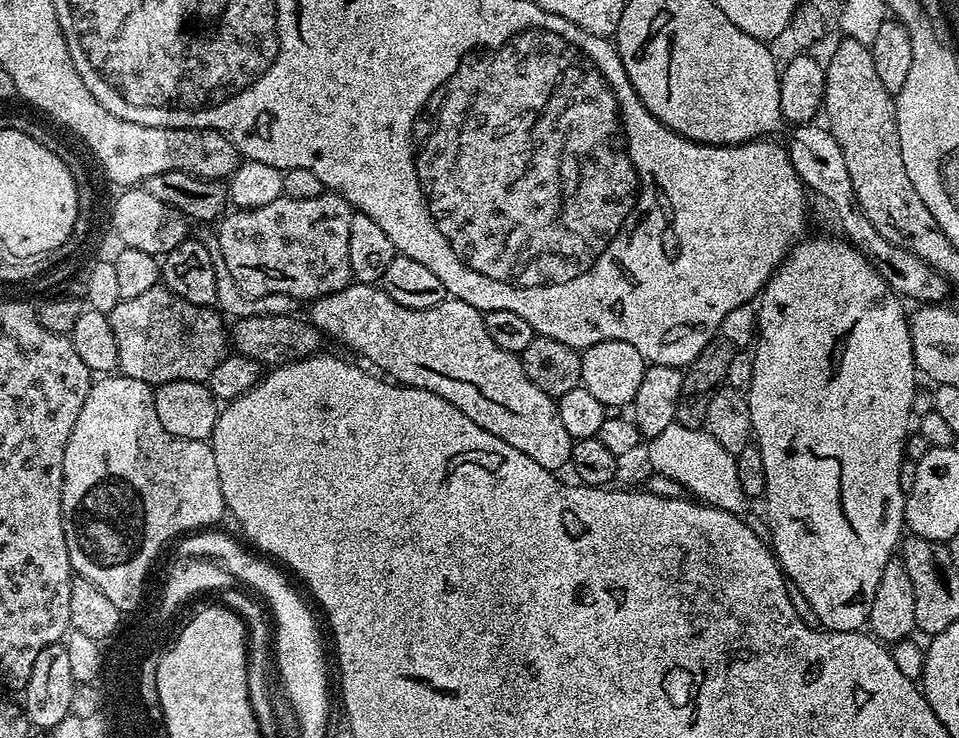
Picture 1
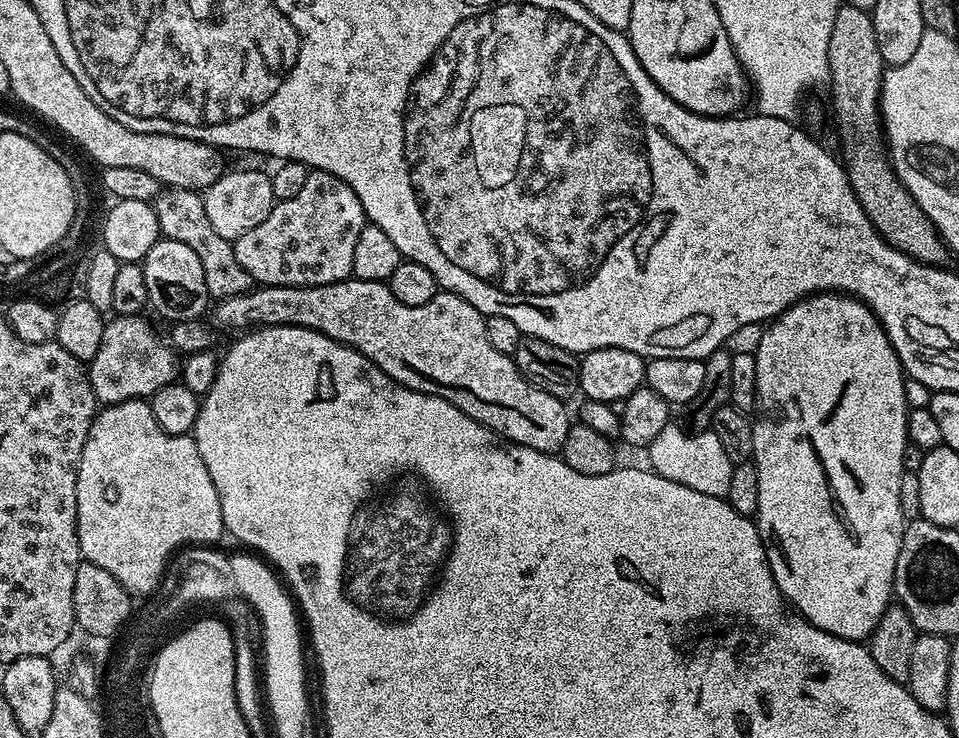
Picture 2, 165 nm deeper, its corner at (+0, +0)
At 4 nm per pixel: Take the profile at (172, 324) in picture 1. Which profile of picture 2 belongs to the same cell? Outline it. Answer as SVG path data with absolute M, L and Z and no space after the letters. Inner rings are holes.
M113 315L102 330L102 346L87 365L90 386L101 405L127 400L151 398L162 386L173 383L178 376L178 356L171 343L152 329L152 324L139 316Z

